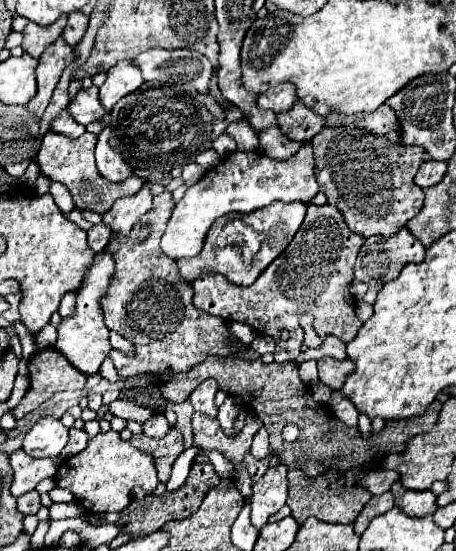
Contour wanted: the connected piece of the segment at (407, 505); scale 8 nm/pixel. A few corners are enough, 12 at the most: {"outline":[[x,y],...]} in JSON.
{"outline":[[396,481],[396,507],[408,517],[432,515],[438,509],[430,489],[410,491]]}

